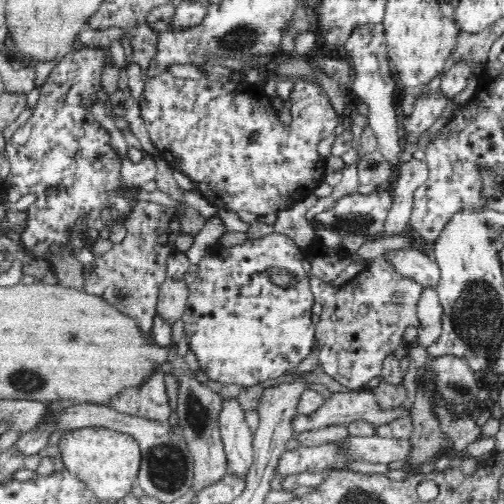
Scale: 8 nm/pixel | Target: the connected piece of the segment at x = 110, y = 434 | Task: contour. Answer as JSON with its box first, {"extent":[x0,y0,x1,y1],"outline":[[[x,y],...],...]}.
{"extent":[59,428,141,502],"outline":[[[106,428],[75,429],[63,434],[59,451],[65,469],[78,477],[102,502],[123,498],[137,481],[141,450],[131,435]]]}

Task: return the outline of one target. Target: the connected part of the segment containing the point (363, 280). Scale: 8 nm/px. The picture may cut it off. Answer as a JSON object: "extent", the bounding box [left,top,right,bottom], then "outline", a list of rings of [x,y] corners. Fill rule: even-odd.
{"extent":[310,234,423,391],"outline":[[[405,234],[396,235],[394,238],[374,238],[372,241],[365,241],[364,244],[351,257],[354,261],[364,261],[365,268],[353,279],[347,281],[341,287],[332,287],[327,282],[322,282],[320,278],[310,274],[310,284],[315,302],[322,305],[322,313],[319,322],[315,325],[315,340],[319,362],[323,372],[330,375],[332,379],[338,381],[340,385],[348,387],[351,391],[364,388],[365,384],[381,374],[383,360],[402,346],[402,335],[408,326],[419,325],[417,317],[417,304],[423,291],[423,286],[400,276],[391,264],[386,260],[385,254],[392,249],[404,247],[418,247],[418,239]]]}

